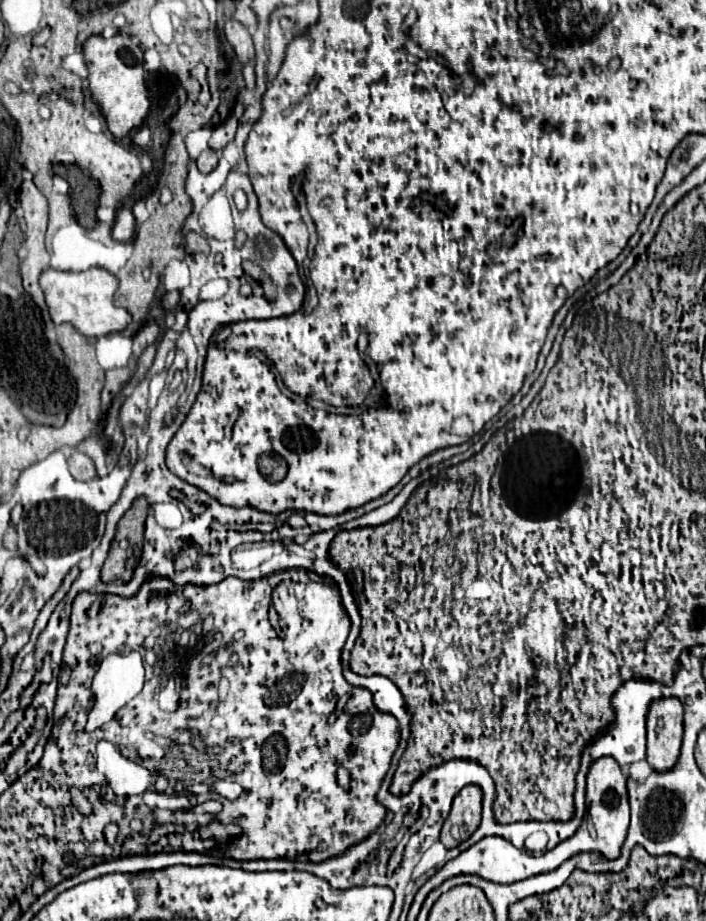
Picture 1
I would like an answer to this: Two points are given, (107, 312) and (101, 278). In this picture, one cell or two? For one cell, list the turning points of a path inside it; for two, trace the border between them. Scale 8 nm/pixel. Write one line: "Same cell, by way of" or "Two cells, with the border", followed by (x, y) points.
Same cell, by way of (100, 295)

